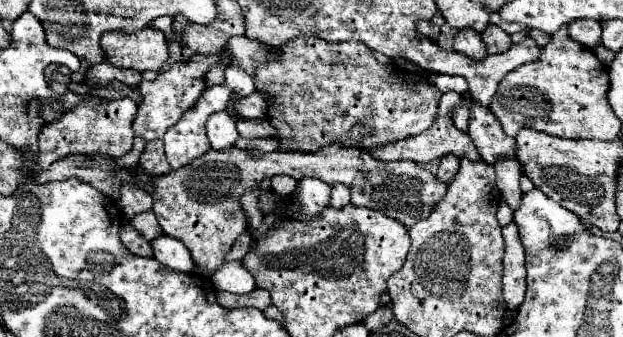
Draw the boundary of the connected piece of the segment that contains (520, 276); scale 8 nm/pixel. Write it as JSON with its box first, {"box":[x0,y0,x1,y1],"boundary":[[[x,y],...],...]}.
{"box":[503,222,525,310],"boundary":[[[511,222],[503,228],[505,238],[505,274],[503,274],[503,298],[509,310],[521,306],[525,298],[525,254],[519,240],[517,226]]]}

